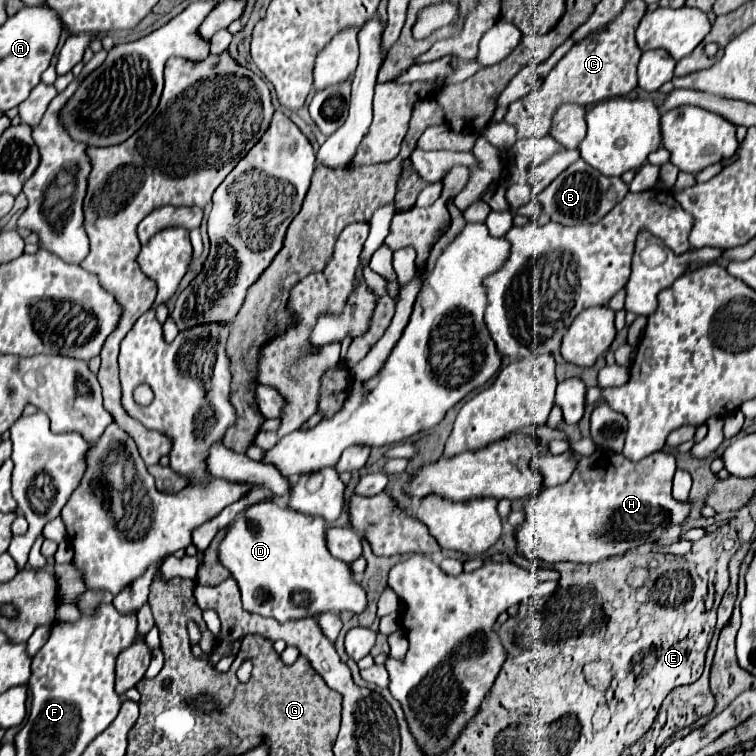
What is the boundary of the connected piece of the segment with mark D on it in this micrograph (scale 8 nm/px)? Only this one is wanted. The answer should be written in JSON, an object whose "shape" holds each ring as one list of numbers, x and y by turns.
{"shape":[[260,502,250,506,238,520,234,520,226,538,220,544,220,562,232,572,240,590,242,604,248,612,260,616,272,616,278,622,298,620,306,616,320,616,324,612,364,612,368,606,364,588,354,580,350,564,336,560,326,546,326,526,320,516,304,516,302,512,292,512,292,508,280,506,276,502]]}

